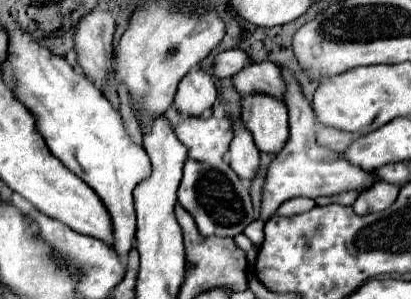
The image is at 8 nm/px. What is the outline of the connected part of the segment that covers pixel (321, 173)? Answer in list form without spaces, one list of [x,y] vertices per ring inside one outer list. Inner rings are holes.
[[[279,67],[279,69],[283,75],[283,81],[285,81],[283,99],[285,99],[285,105],[289,109],[291,135],[289,135],[287,145],[275,155],[275,159],[267,167],[267,177],[265,177],[265,185],[263,185],[263,197],[261,197],[261,215],[259,215],[263,221],[273,217],[277,207],[281,203],[285,203],[287,199],[293,199],[293,197],[317,199],[323,195],[343,193],[347,189],[371,187],[371,183],[373,183],[373,177],[367,171],[353,167],[349,161],[341,159],[339,153],[323,149],[317,145],[317,141],[315,141],[315,117],[313,117],[311,105],[305,99],[297,79],[293,79],[293,73],[285,67]]]

